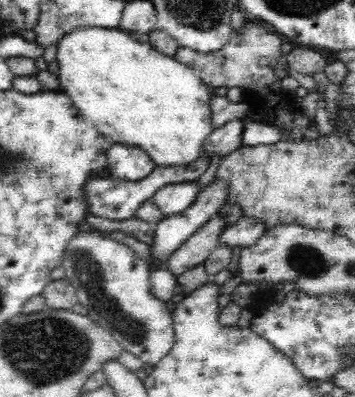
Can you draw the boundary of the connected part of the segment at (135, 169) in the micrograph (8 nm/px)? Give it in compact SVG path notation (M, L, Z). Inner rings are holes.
M113 144L107 153L107 168L112 179L135 182L150 176L156 167L140 148Z

